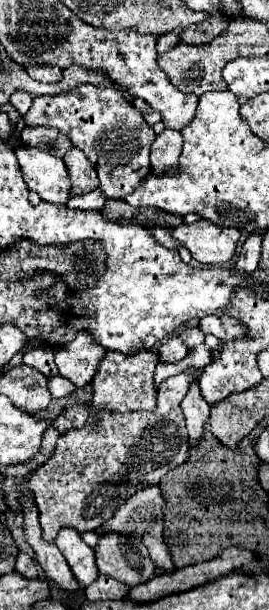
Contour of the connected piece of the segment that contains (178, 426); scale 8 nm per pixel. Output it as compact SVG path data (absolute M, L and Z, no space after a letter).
M194 370L164 380L158 386L158 406L152 412L104 414L100 426L84 426L58 438L52 458L34 470L28 480L36 494L46 542L54 542L62 528L74 528L78 534L96 530L112 518L120 502L146 486L158 484L166 472L190 458L180 402L200 374L202 370Z

